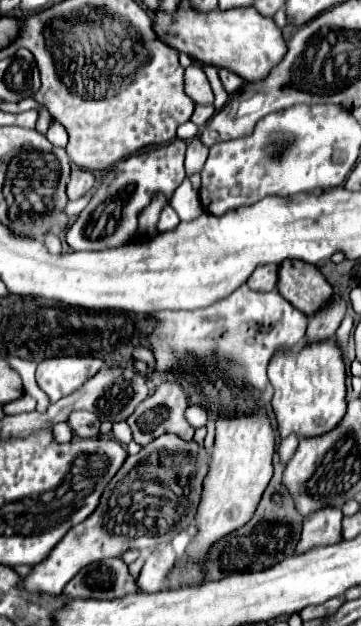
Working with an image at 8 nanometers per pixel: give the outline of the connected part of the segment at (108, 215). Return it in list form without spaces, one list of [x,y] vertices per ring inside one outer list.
[[[175,139],[167,145],[147,149],[145,153],[131,155],[125,161],[119,161],[115,169],[107,171],[103,177],[103,185],[95,191],[89,205],[81,211],[77,221],[69,227],[65,241],[73,251],[101,251],[125,245],[133,241],[133,233],[137,231],[137,213],[149,205],[155,191],[163,191],[167,197],[183,183],[185,167],[185,141]]]

